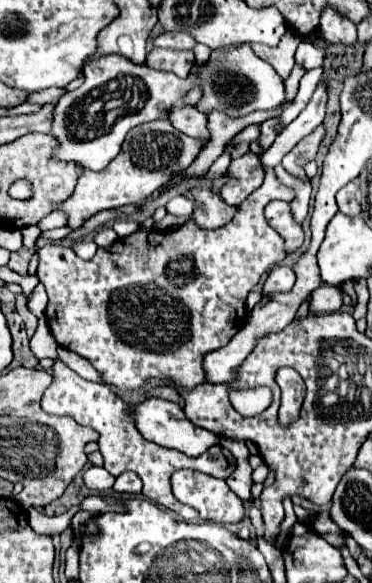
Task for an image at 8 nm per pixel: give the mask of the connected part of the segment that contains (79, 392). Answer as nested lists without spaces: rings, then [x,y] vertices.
[[[40,319],[40,325],[38,325],[36,333],[30,339],[30,349],[36,357],[56,359],[56,363],[54,363],[54,383],[46,389],[46,393],[42,397],[42,409],[46,413],[52,413],[52,415],[70,416],[80,425],[88,425],[88,427],[96,429],[100,433],[100,443],[98,445],[100,445],[100,453],[104,457],[104,469],[108,473],[112,473],[112,471],[136,471],[138,477],[144,483],[142,495],[146,499],[150,499],[152,503],[156,503],[160,507],[166,507],[166,509],[174,511],[184,521],[190,521],[190,523],[196,521],[198,519],[196,511],[192,511],[190,507],[184,507],[182,503],[178,503],[174,499],[174,495],[170,491],[170,475],[174,471],[182,469],[182,467],[188,467],[188,469],[208,473],[212,477],[230,477],[234,467],[236,467],[234,455],[228,449],[220,447],[220,445],[210,447],[206,453],[202,453],[198,457],[188,457],[182,451],[166,449],[166,447],[160,447],[160,445],[146,445],[146,439],[142,439],[140,431],[136,431],[136,427],[130,421],[124,419],[124,415],[130,407],[128,403],[124,403],[108,385],[104,387],[100,383],[86,381],[82,377],[78,377],[74,371],[70,371],[68,367],[64,367],[64,363],[58,363],[58,355],[56,355],[58,343],[56,343],[56,339],[52,339],[52,333],[48,329],[46,319]]]

